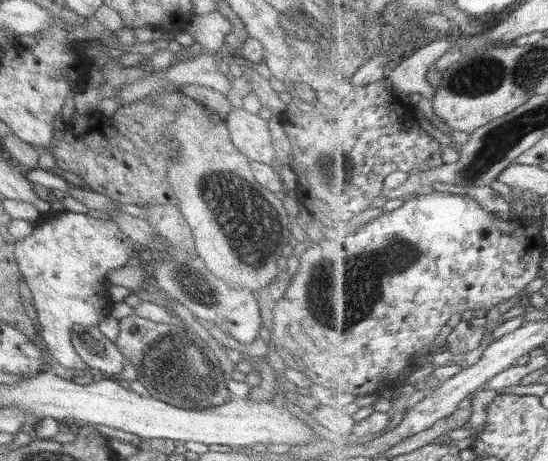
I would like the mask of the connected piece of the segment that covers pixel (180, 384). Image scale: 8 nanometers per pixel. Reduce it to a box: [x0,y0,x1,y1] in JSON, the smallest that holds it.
[114,315,230,410]

